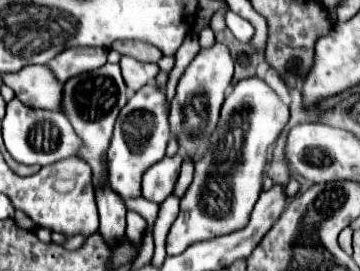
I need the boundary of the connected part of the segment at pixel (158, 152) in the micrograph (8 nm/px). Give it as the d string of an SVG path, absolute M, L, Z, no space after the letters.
M147 83L141 87L121 109L113 139L109 145L109 187L121 197L141 197L141 177L143 173L165 157L169 133L169 101L161 87L155 83Z

